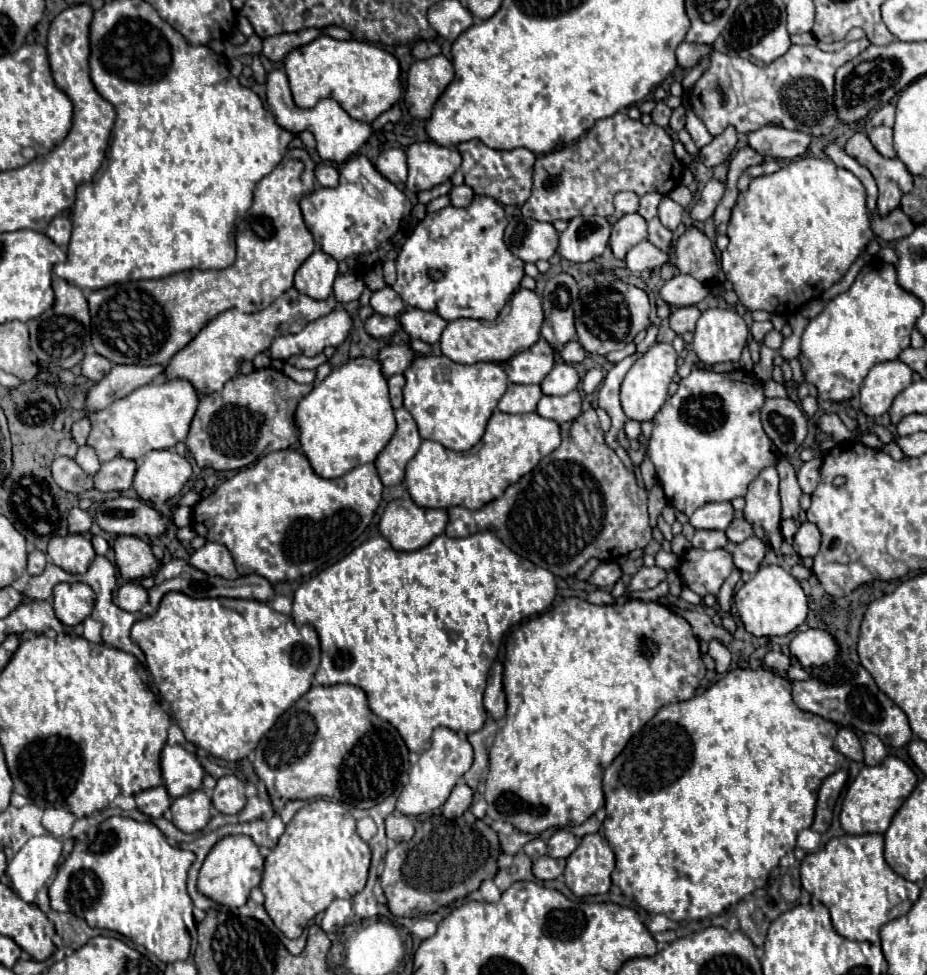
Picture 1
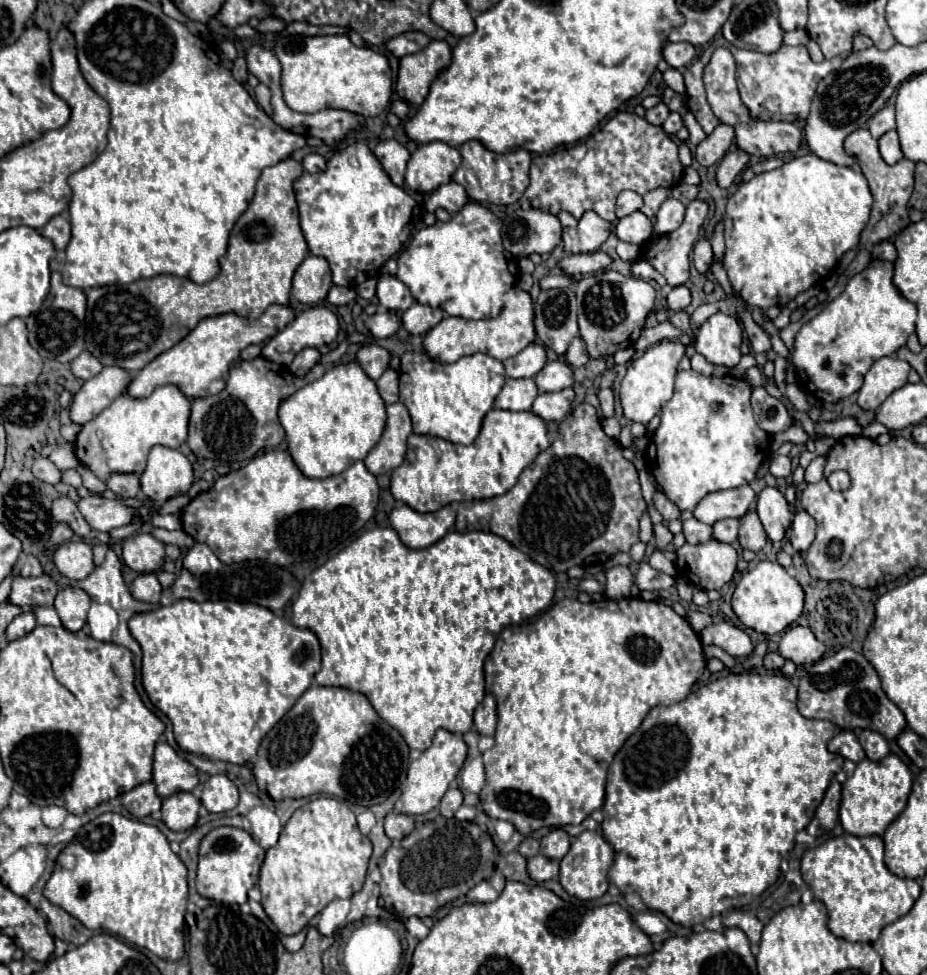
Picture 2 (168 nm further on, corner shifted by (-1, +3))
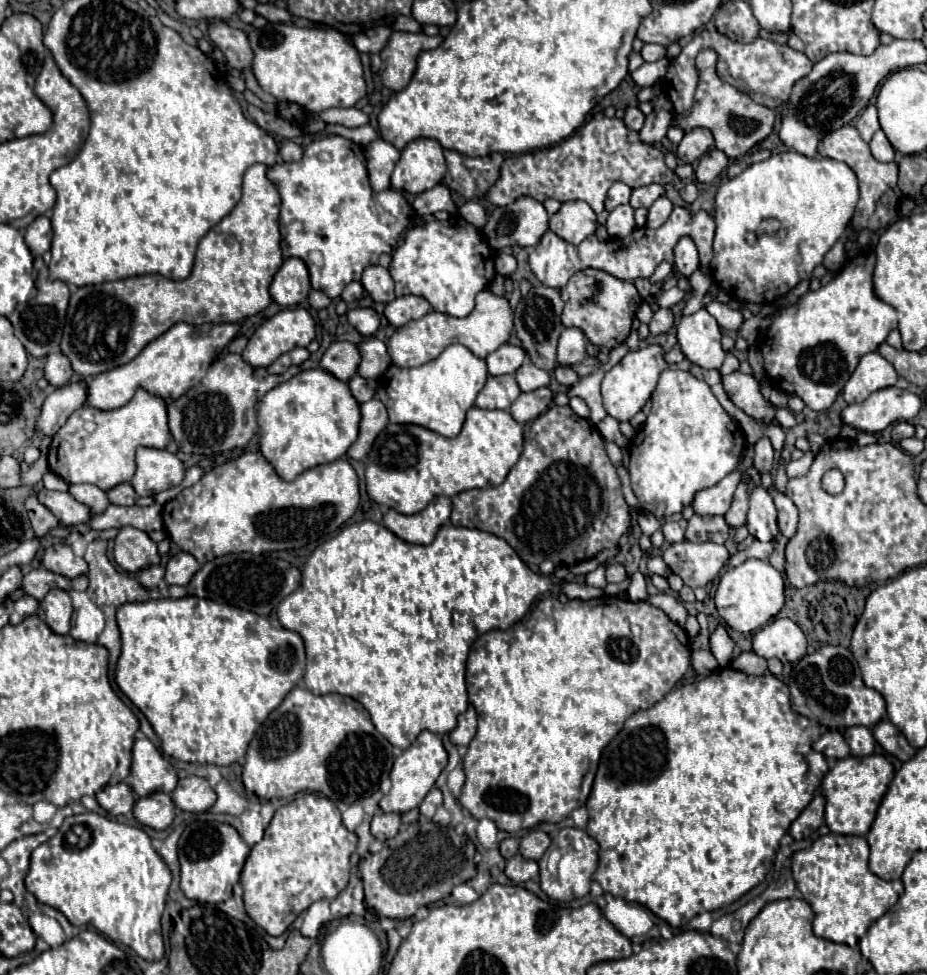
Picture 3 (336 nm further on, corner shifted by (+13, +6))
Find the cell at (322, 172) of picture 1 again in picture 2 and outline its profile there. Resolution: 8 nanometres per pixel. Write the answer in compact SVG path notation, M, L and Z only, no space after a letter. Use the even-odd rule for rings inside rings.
M310 153L302 159L302 165L304 165L304 171L308 173L322 173L326 169L326 159L318 153Z

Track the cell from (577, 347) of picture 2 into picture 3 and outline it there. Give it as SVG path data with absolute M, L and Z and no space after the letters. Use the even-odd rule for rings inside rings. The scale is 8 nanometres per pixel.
M564 328L558 340L558 364L574 366L588 358L588 340L580 328Z

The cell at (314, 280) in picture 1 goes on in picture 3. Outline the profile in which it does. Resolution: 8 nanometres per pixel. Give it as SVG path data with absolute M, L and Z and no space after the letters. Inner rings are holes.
M286 258L270 284L270 296L280 306L296 306L308 298L310 276L300 258Z

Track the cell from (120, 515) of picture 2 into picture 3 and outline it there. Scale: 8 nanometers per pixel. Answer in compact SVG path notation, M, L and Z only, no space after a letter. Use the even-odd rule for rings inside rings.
M40 488L38 492L34 492L34 496L36 496L38 502L44 504L64 526L84 524L86 520L90 520L90 510L86 510L86 506L82 506L80 502L76 502L74 498L70 498L68 492L52 492L52 490Z

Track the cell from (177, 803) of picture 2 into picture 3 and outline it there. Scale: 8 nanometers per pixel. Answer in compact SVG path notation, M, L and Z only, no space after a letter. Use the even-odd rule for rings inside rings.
M154 792L134 802L134 818L154 830L166 830L174 820L174 802L168 794Z

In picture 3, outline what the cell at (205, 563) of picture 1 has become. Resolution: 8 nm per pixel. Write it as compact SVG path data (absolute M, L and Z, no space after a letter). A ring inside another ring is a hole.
M180 552L176 556L170 558L170 562L166 564L166 574L164 574L164 584L166 586L186 586L192 576L198 572L200 564L198 560L192 556L192 554L186 554L186 552Z

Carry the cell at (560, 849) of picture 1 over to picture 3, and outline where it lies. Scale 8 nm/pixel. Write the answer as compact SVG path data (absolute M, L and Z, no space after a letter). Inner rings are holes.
M530 830L522 840L520 840L520 854L530 860L540 860L546 848L550 846L550 838L542 830Z

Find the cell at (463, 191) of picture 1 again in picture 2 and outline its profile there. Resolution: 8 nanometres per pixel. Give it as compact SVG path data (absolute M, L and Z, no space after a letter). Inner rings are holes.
M446 183L446 185L440 185L432 197L424 203L424 207L428 211L434 211L436 207L444 207L448 213L458 213L462 209L462 205L468 201L468 195L466 195L466 189L460 185L460 183Z

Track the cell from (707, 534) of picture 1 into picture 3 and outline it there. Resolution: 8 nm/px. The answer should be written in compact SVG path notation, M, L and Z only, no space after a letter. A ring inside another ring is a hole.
M670 520L662 524L662 534L666 538L666 542L674 544L674 542L682 542L684 540L684 532L686 532L686 520Z

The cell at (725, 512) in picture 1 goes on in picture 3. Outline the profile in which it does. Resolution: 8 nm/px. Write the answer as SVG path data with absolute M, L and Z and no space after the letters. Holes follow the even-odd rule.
M748 444L746 452L742 454L740 462L738 462L738 468L734 472L730 472L722 482L718 482L716 486L712 488L706 488L706 490L700 490L692 502L692 508L696 514L702 514L702 516L714 516L714 514L726 514L728 508L730 508L730 502L732 502L732 494L742 478L742 472L746 468L752 466L752 458L754 458L754 446Z

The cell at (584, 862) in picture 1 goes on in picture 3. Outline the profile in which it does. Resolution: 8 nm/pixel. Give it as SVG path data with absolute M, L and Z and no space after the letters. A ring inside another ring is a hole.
M564 828L558 832L558 836L554 838L552 848L560 848L560 846L572 846L570 852L566 852L558 864L558 876L552 878L546 870L546 860L548 860L548 852L542 856L542 860L538 860L540 864L540 888L548 898L554 900L574 900L574 898L582 898L590 892L590 882L592 882L592 874L596 870L596 862L598 862L598 842L594 838L590 838L584 830L580 828Z

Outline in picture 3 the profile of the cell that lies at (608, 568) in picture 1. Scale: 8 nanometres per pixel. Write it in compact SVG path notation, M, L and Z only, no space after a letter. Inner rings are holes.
M610 564L606 566L606 580L608 582L624 582L628 578L626 568L622 564Z

